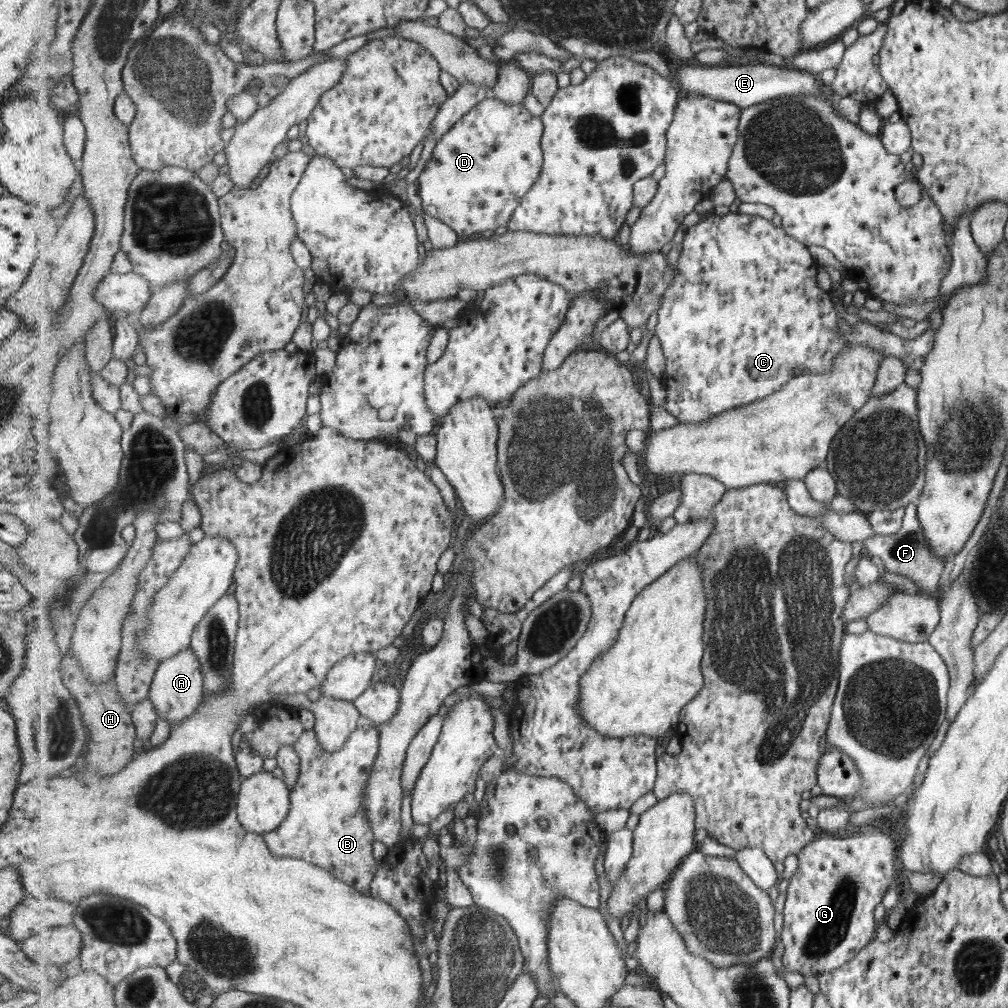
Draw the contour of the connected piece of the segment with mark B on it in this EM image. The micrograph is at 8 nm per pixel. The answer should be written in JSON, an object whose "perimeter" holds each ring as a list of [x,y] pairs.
{"perimeter":[[[363,721],[352,733],[352,737],[349,738],[349,742],[343,750],[335,754],[327,754],[325,750],[321,750],[321,746],[317,742],[317,734],[313,730],[307,730],[302,734],[301,739],[294,745],[301,760],[301,774],[299,782],[292,792],[292,809],[277,830],[264,835],[273,855],[279,858],[311,862],[329,870],[338,879],[353,886],[364,895],[372,894],[371,885],[381,864],[375,862],[375,856],[373,856],[373,844],[375,844],[376,836],[370,825],[366,809],[365,787],[372,778],[372,768],[379,755],[380,739],[379,730]]]}

